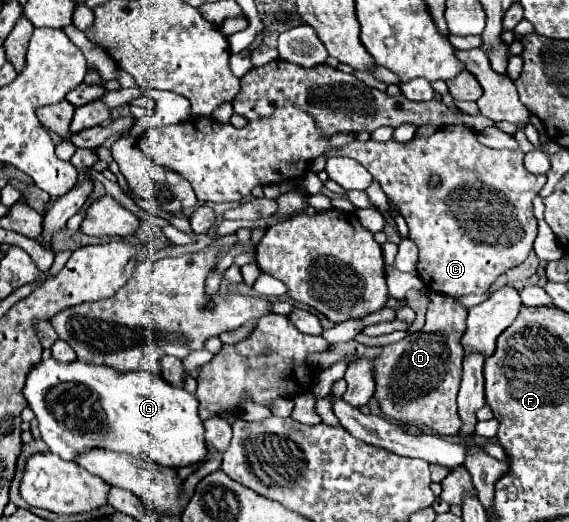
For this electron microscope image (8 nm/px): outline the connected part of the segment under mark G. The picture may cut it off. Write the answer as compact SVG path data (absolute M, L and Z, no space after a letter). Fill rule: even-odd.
M48 358L46 362L40 362L30 370L24 386L24 396L40 422L40 434L42 440L48 444L48 452L58 454L62 460L68 462L76 462L78 454L90 448L124 452L134 458L170 468L200 464L208 454L204 440L204 424L198 416L196 396L186 392L184 388L170 386L164 378L150 376L148 372L118 374L114 368L108 366L94 366L80 360L64 364Z

